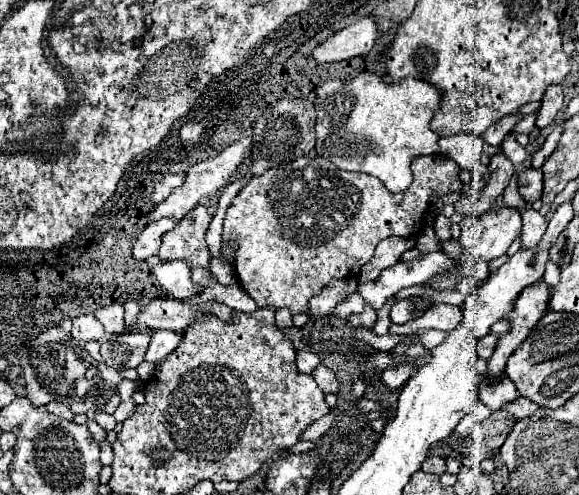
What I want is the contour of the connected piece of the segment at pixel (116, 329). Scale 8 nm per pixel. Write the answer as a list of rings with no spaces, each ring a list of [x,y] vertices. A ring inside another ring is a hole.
[[[113,304],[113,306],[105,306],[101,310],[97,310],[97,320],[103,324],[105,332],[109,334],[123,334],[123,306],[121,304]]]

